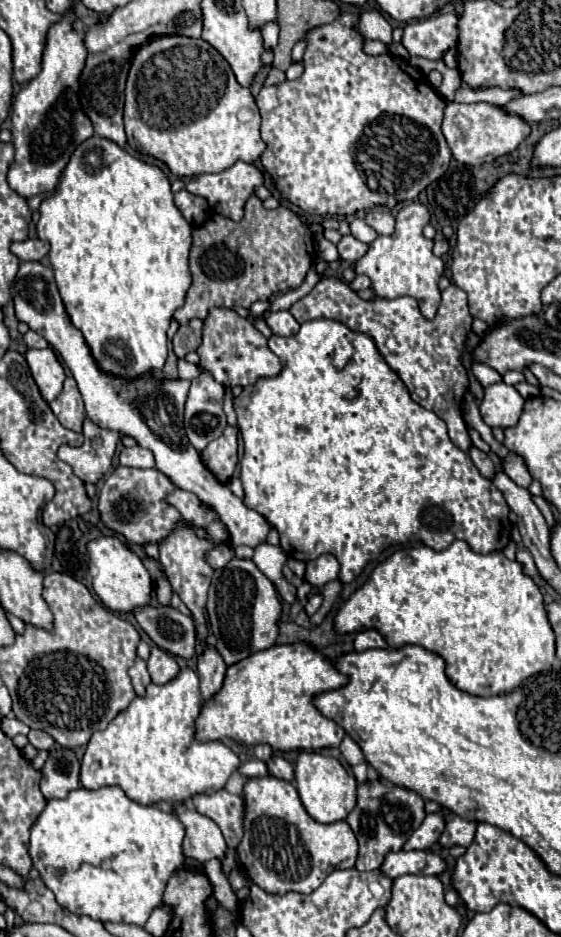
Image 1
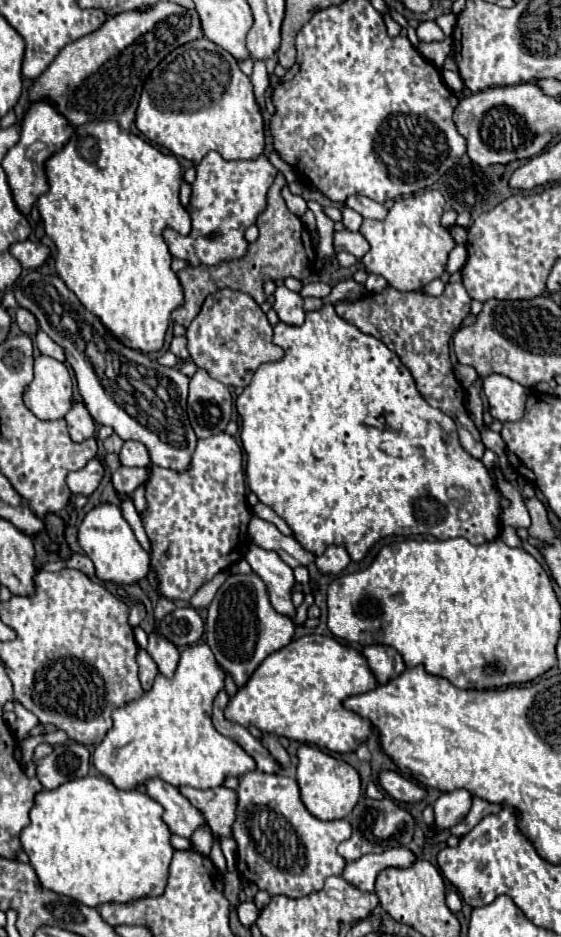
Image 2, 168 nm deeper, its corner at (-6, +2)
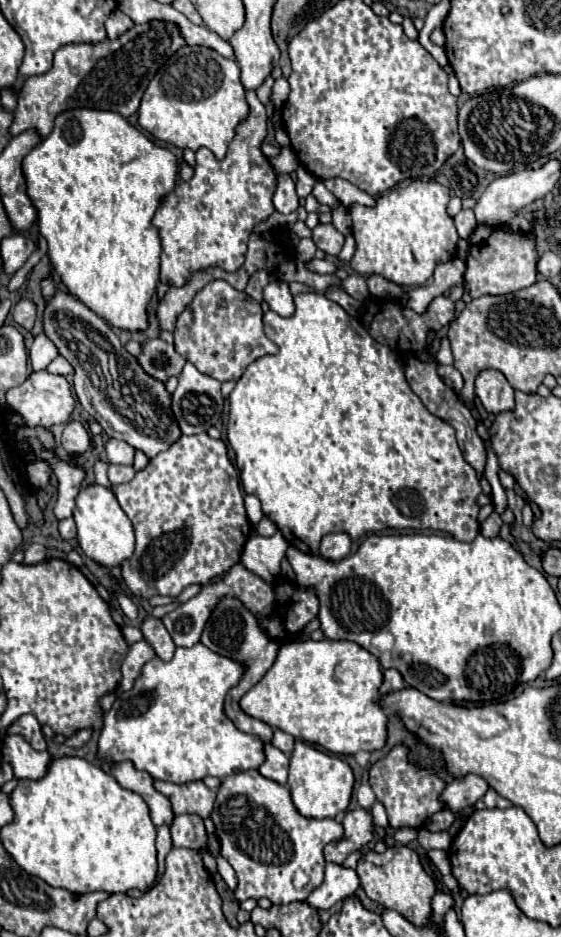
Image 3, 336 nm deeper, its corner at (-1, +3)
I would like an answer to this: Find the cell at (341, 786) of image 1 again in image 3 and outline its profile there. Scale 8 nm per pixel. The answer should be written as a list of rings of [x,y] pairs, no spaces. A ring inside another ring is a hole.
[[[297,740],[291,754],[287,788],[291,792],[293,804],[301,816],[307,818],[335,818],[337,812],[345,812],[353,792],[353,772],[347,762],[333,754],[325,754],[315,746]]]

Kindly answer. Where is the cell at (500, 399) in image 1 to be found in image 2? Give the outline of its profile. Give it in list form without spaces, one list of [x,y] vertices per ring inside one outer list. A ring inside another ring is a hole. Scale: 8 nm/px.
[[[488,375],[484,379],[484,393],[488,397],[488,411],[494,419],[520,421],[524,417],[524,403],[528,389],[504,375]]]

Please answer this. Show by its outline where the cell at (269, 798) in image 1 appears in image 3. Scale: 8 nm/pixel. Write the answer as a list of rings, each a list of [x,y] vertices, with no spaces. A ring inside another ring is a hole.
[[[259,770],[237,772],[237,774],[227,776],[221,782],[217,790],[215,808],[211,812],[211,820],[215,824],[217,838],[221,842],[221,856],[233,866],[237,874],[235,898],[239,902],[249,900],[249,898],[255,898],[255,900],[269,898],[273,904],[289,904],[289,902],[305,900],[323,882],[323,868],[325,868],[323,846],[343,836],[343,826],[331,818],[315,820],[315,818],[301,816],[291,802],[289,790],[269,778],[263,778]],[[297,870],[303,870],[309,876],[309,884],[301,890],[293,886],[293,876]]]

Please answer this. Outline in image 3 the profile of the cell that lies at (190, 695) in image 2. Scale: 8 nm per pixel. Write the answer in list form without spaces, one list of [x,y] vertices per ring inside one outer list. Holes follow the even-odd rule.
[[[201,642],[193,648],[177,648],[169,662],[155,656],[143,666],[143,672],[139,680],[135,680],[133,688],[121,692],[109,714],[105,714],[99,736],[99,756],[107,762],[131,760],[137,770],[151,774],[155,780],[175,784],[203,780],[205,776],[225,778],[235,772],[259,768],[265,760],[265,742],[257,736],[239,732],[223,712],[225,696],[235,684],[239,684],[243,672],[243,664],[211,652]]]

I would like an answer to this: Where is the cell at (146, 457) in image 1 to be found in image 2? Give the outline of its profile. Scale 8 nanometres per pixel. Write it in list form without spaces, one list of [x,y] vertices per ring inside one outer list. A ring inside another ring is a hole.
[[[126,441],[120,451],[120,463],[126,467],[150,467],[148,449],[138,441]]]

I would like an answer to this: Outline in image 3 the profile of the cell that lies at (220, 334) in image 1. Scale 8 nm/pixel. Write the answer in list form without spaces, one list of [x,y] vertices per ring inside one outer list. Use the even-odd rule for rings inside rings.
[[[213,280],[201,288],[193,302],[177,316],[175,350],[197,366],[199,372],[225,380],[239,380],[245,368],[261,356],[277,354],[279,348],[263,332],[263,310],[245,292],[235,290],[225,280]]]

